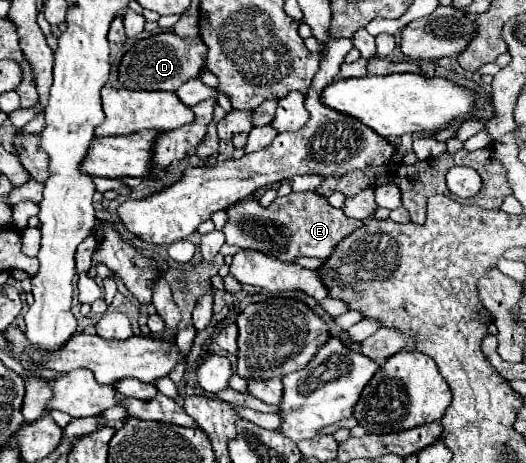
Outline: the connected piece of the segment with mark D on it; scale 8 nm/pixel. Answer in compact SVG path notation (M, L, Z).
M160 33L134 43L120 61L118 81L132 91L176 91L188 79L198 77L206 61L206 45L200 37L182 39L176 33Z

